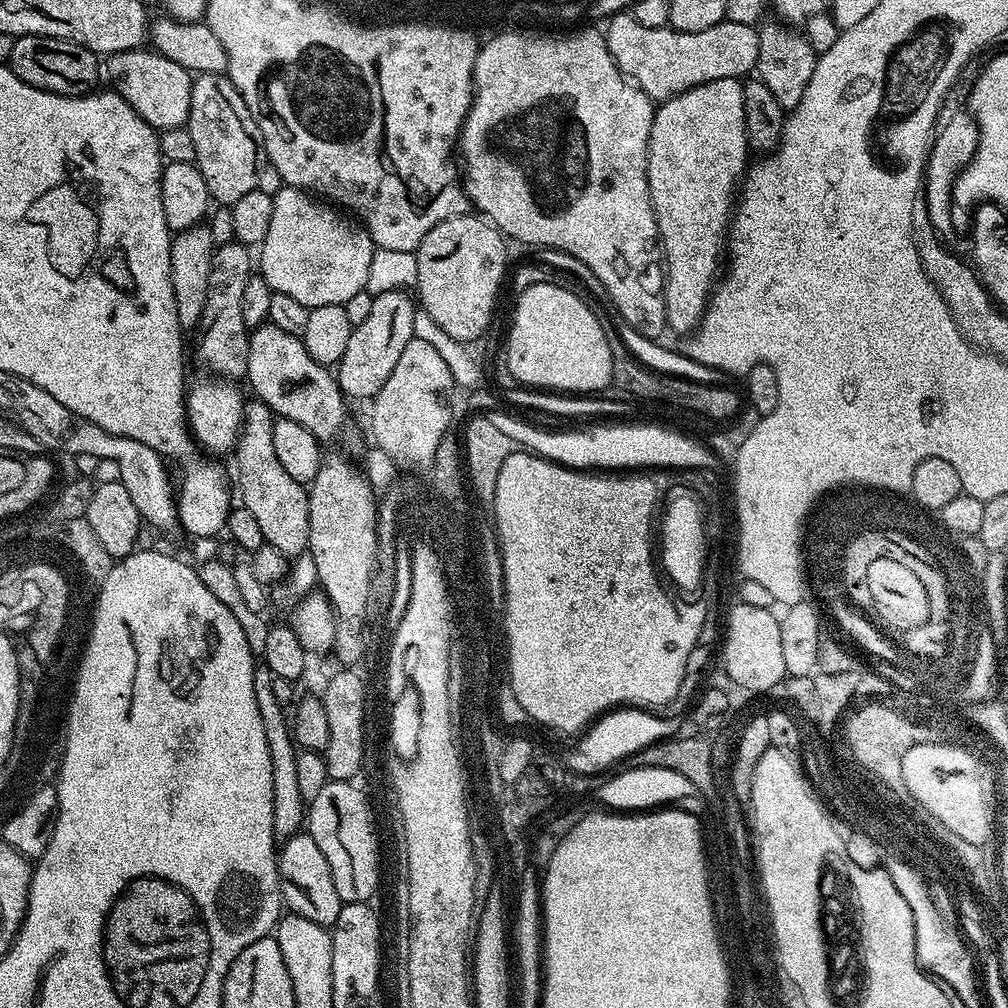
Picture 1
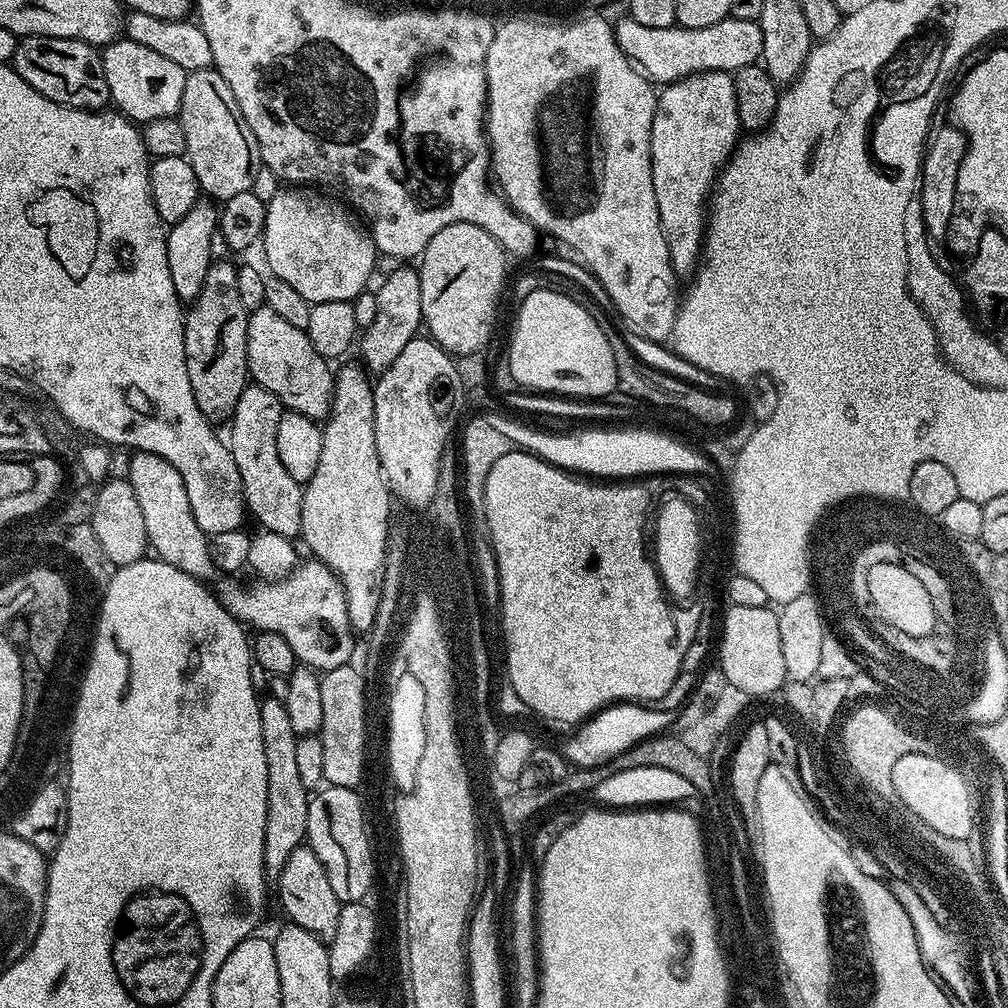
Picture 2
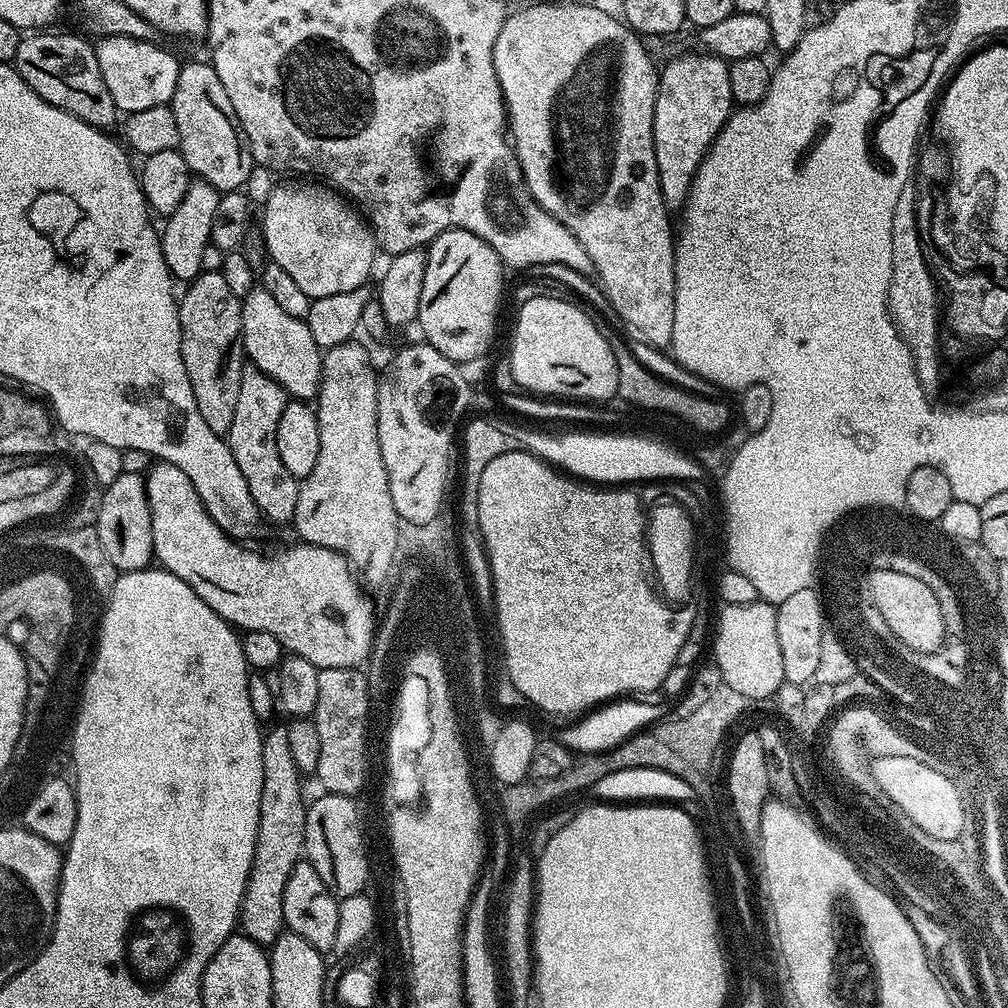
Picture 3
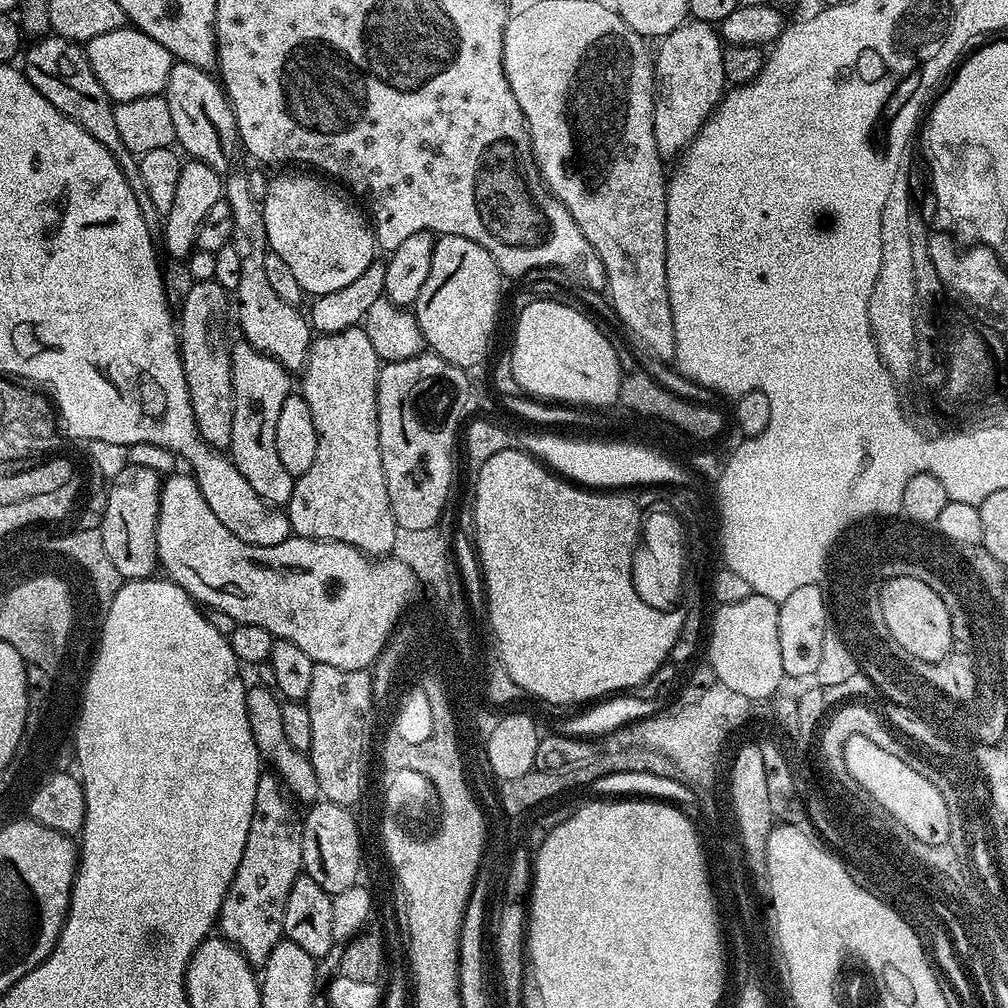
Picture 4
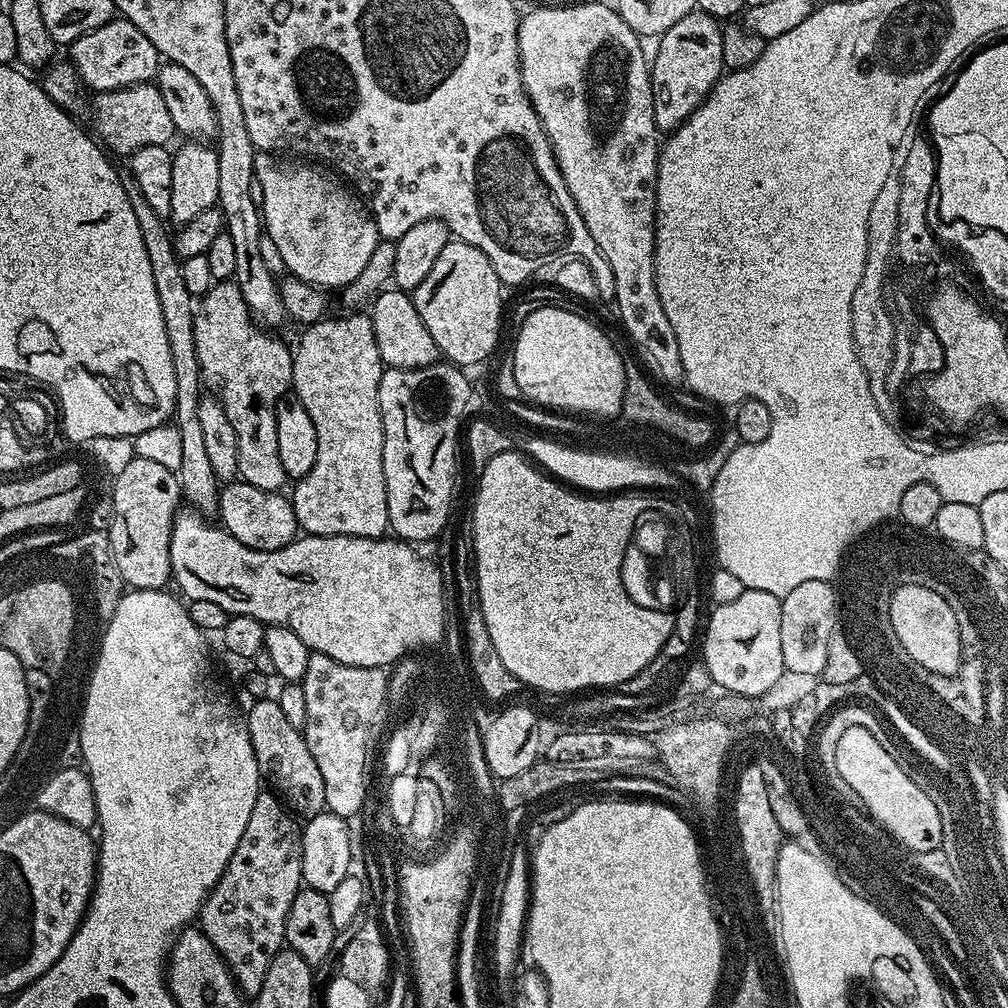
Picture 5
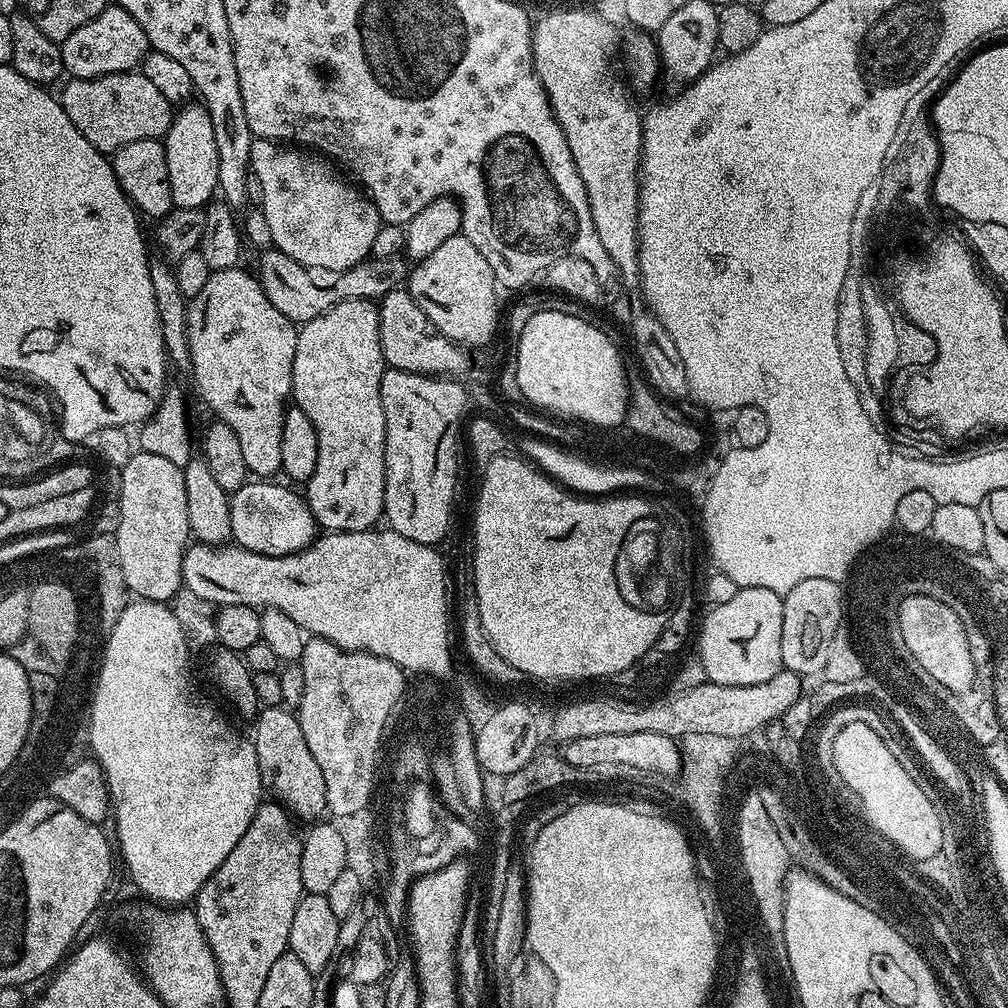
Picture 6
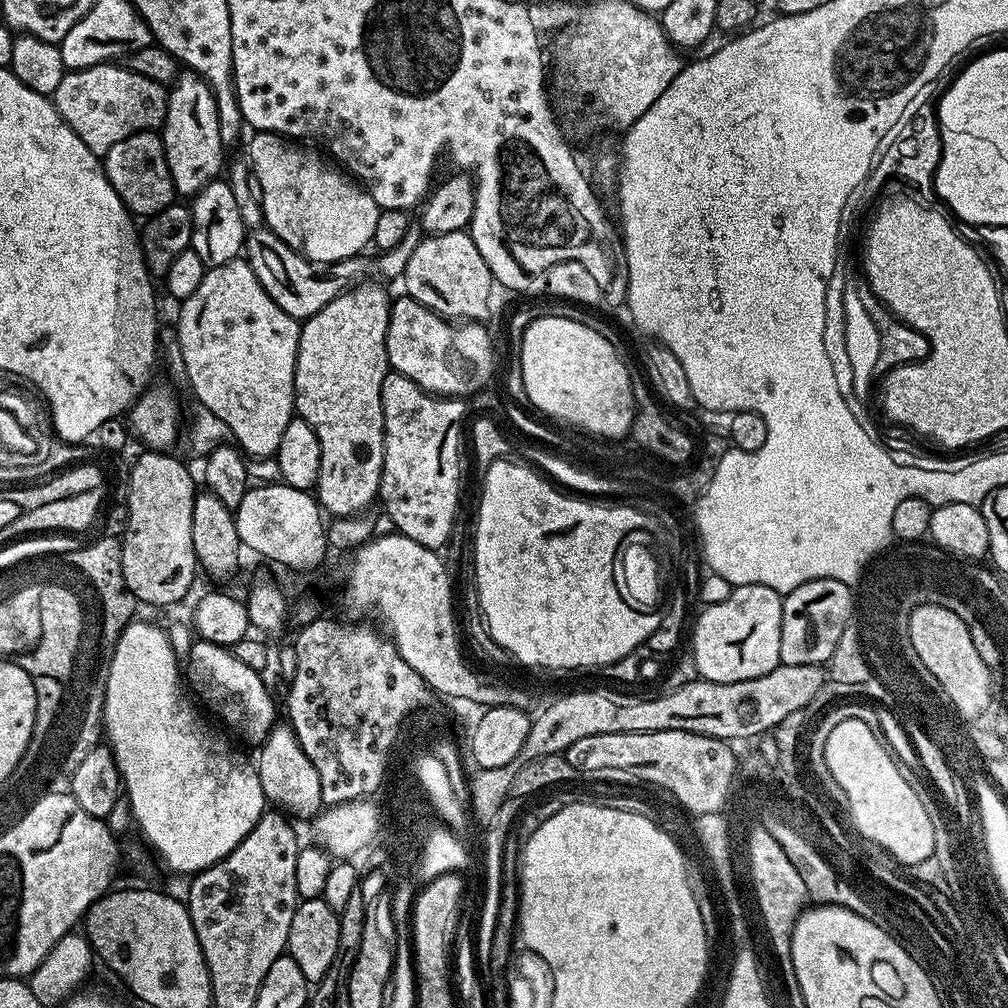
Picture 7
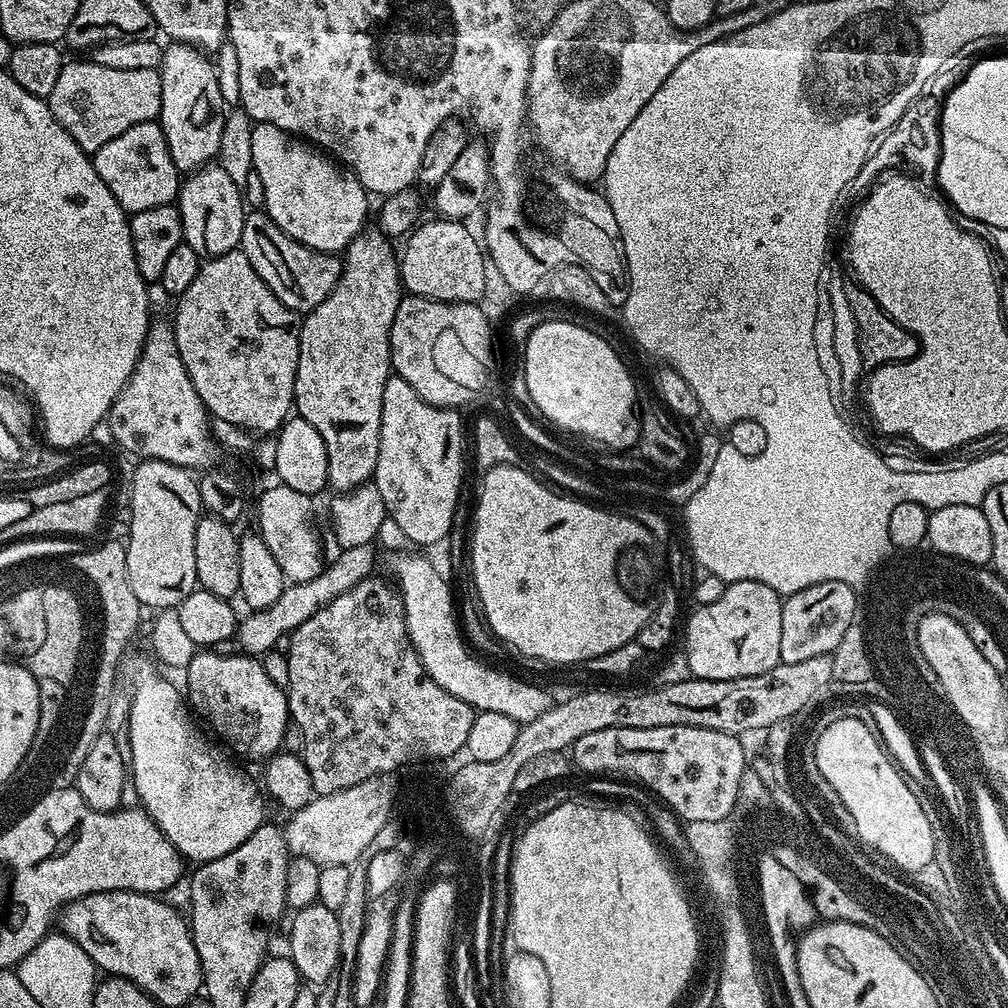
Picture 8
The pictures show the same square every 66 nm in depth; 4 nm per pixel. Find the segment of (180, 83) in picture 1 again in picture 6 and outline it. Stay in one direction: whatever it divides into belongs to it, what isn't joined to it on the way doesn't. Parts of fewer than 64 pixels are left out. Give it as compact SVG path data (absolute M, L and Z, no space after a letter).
M115 2L109 3L86 26L78 26L74 34L70 34L60 44L62 50L62 62L65 73L77 80L93 80L106 74L118 74L119 72L131 72L139 69L144 63L144 57L150 51L150 45L146 34L142 34L142 26L126 14Z

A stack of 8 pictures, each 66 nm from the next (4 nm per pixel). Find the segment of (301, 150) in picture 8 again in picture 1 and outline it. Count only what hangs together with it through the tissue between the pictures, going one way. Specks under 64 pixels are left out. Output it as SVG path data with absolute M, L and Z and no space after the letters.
M280 186L280 189L275 189L272 198L270 230L266 230L264 243L258 248L258 272L272 287L272 291L288 294L307 308L343 305L350 298L354 298L354 294L367 289L367 276L370 274L374 253L370 234L363 224L347 215L339 216L331 207L335 208L331 203L317 198L311 191Z

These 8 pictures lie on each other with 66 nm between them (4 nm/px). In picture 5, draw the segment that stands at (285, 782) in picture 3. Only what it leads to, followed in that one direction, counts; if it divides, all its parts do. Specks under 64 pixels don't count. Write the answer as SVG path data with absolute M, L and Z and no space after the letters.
M260 791L254 802L254 810L250 810L250 822L246 822L246 830L242 830L242 838L238 838L238 846L234 849L222 878L218 878L212 893L200 907L200 931L220 951L220 957L228 963L228 969L236 979L236 987L248 998L254 998L262 990L262 982L266 982L266 970L270 970L270 962L285 947L286 918L302 887L302 828L296 822L297 817L289 811L284 800L275 791Z

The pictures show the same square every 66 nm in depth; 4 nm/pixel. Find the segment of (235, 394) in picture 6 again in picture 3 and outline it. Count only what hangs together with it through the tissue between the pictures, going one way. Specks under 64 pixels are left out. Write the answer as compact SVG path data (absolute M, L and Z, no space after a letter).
M255 370L241 372L242 390L238 390L238 406L234 406L234 422L230 422L227 434L228 449L250 486L250 498L260 508L260 515L265 521L273 520L276 524L287 525L294 518L294 506L298 502L300 481L295 480L282 466L278 458L278 418L289 402L284 388L278 386L266 374Z

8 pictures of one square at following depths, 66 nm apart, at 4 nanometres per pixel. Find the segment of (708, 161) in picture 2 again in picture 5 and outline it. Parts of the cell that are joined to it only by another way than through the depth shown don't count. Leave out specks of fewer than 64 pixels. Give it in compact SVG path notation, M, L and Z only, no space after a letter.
M697 10L686 14L686 18L678 18L678 22L670 26L670 30L666 30L659 36L657 44L660 45L656 48L656 57L653 55L650 60L652 105L657 129L671 130L679 126L712 93L713 86L720 81L725 71L722 58L722 24L715 16Z

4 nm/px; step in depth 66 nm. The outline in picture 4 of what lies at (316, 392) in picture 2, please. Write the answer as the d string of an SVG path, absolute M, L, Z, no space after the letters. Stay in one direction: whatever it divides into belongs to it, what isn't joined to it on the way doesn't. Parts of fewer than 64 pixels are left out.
M235 172L224 180L222 198L230 206L230 214L234 218L230 247L234 254L238 254L242 269L242 279L234 293L234 308L236 304L236 312L240 315L240 328L244 331L243 339L257 352L266 353L283 368L288 369L289 373L296 374L308 360L308 349L312 346L314 333L307 315L303 311L299 312L301 309L297 305L282 302L282 298L278 298L278 293L266 279L266 254L270 249L262 204L258 199L258 192L252 189L251 178Z

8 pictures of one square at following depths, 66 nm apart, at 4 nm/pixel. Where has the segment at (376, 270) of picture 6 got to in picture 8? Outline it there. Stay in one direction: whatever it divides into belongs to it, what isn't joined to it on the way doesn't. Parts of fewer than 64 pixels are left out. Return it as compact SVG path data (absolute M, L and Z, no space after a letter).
M252 210L245 215L239 251L250 258L250 266L274 290L274 294L288 309L297 314L314 311L334 290L340 277L342 260L339 255L319 252L302 246L286 230L282 230L263 210Z

